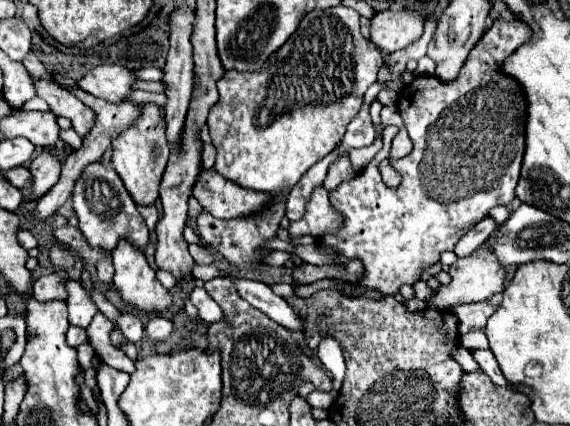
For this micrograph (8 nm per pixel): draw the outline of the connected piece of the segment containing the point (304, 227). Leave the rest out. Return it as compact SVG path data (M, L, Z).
M318 187L312 193L312 199L310 199L308 209L306 209L306 215L300 221L290 223L288 233L292 237L310 235L316 241L320 241L322 235L336 233L342 223L344 223L344 215L338 209L332 209L328 193L322 187Z

